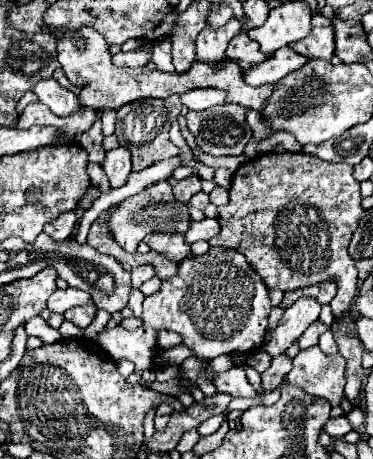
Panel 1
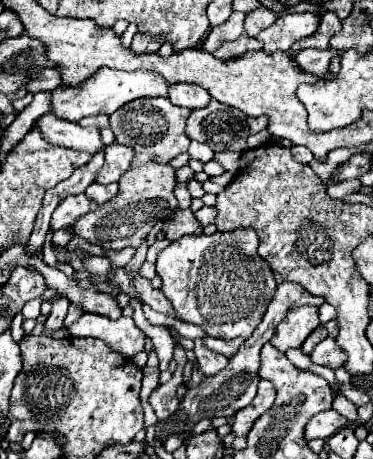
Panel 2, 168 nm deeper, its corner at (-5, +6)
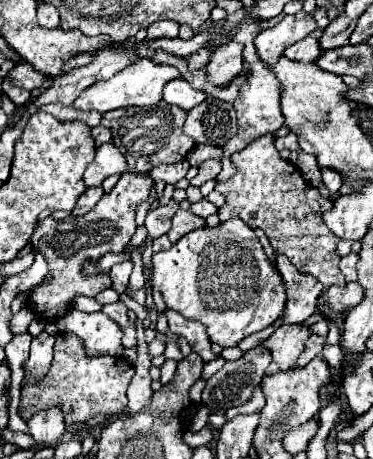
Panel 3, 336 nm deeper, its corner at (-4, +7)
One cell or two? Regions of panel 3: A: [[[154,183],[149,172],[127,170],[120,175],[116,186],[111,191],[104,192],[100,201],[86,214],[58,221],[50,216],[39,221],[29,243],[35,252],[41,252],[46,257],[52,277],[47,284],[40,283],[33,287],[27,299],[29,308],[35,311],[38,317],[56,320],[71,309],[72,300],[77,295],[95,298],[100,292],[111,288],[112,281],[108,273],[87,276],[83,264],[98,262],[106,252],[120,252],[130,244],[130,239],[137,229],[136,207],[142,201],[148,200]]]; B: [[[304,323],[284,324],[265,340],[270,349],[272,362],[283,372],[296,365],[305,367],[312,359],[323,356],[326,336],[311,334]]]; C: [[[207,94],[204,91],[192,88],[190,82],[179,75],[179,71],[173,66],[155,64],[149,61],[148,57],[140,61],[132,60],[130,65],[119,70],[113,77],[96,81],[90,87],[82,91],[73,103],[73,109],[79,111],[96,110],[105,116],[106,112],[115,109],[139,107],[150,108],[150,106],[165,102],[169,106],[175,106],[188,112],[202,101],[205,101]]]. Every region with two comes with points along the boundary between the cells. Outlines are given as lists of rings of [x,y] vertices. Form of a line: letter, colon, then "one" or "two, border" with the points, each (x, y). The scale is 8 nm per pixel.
A: one
B: two, border (311, 334), (303, 344), (303, 349), (297, 356), (296, 364)
C: two, border (181, 76), (172, 78), (163, 87), (162, 100)

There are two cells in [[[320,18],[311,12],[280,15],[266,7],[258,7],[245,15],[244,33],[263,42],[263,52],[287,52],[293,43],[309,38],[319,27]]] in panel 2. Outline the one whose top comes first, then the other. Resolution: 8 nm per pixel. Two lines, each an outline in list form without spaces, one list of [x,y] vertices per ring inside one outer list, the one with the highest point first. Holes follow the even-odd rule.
[[[260,6],[245,15],[244,33],[249,37],[256,37],[262,30],[273,26],[278,18],[280,18],[280,14]]]
[[[311,12],[286,13],[280,15],[273,26],[259,32],[256,38],[263,42],[265,54],[287,52],[293,47],[293,43],[315,34],[319,24],[320,18]]]

